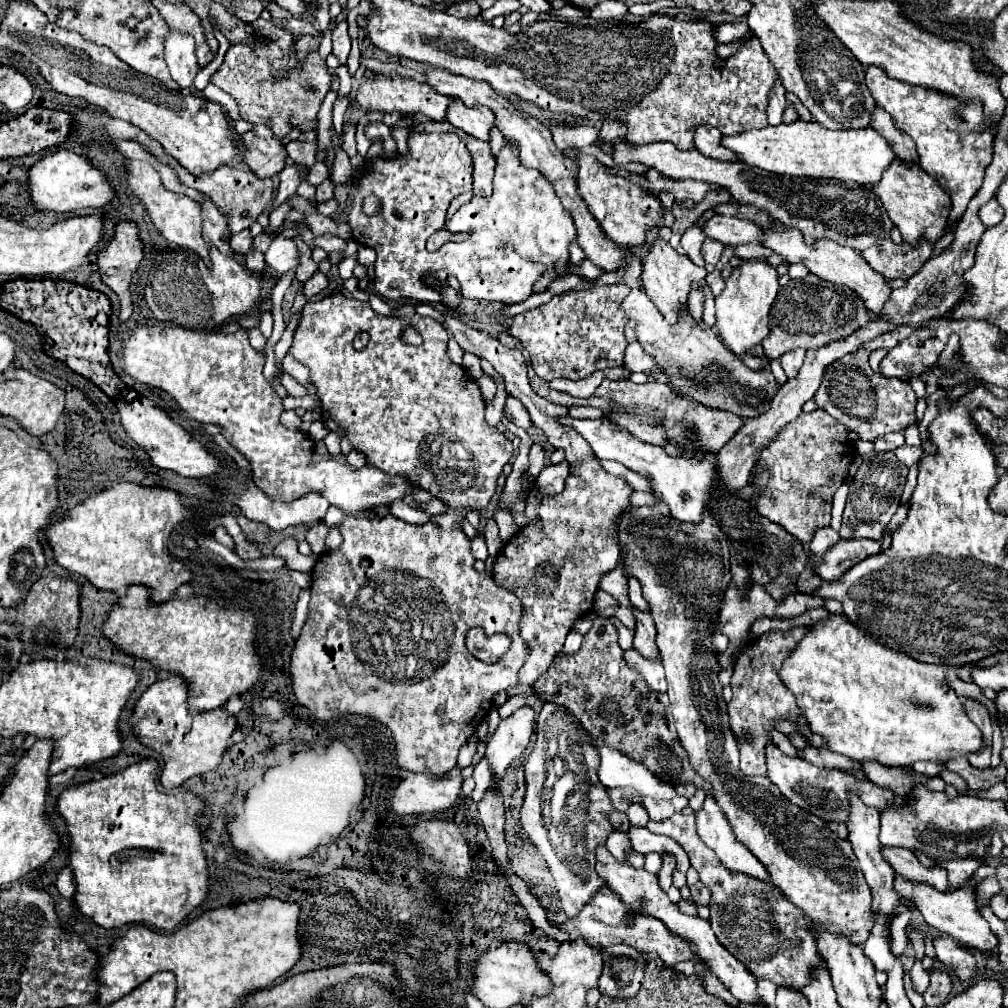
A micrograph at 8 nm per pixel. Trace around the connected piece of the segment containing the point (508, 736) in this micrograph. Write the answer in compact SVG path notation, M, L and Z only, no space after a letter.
M520 707L514 715L500 721L496 731L490 735L490 739L486 741L484 757L496 783L494 789L498 789L506 767L524 753L532 733L534 733L534 709Z

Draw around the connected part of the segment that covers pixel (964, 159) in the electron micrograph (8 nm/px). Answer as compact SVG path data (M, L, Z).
M868 67L866 85L876 103L894 117L896 127L914 139L922 169L928 171L950 195L952 207L948 227L954 227L964 215L970 199L978 193L984 181L984 169L992 161L994 135L990 129L980 129L980 125L984 125L980 101L960 101L958 97L936 93L936 89L914 87L910 83L890 79L880 67Z

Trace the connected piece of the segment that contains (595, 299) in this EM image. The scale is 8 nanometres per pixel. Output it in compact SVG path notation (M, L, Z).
M618 283L612 287L588 287L572 289L554 295L548 303L520 313L508 325L508 335L516 337L530 355L530 363L538 377L552 381L556 377L582 379L600 369L598 361L604 359L608 367L620 367L624 349L628 345L624 327L628 323L620 303L630 293L626 285Z

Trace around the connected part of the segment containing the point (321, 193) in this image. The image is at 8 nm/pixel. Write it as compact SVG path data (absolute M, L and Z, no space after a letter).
M326 179L325 182L316 187L316 201L322 203L334 197L335 184Z

